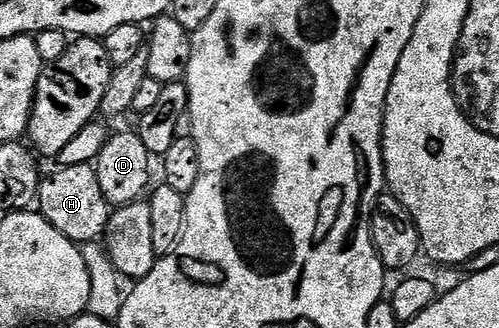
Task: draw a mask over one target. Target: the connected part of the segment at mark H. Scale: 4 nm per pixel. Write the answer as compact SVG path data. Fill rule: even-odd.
M88 163L59 167L57 171L41 181L36 199L37 211L48 222L52 222L52 226L56 226L60 234L64 234L79 246L101 241L109 226L112 206L104 198L104 190L100 190L97 167Z

